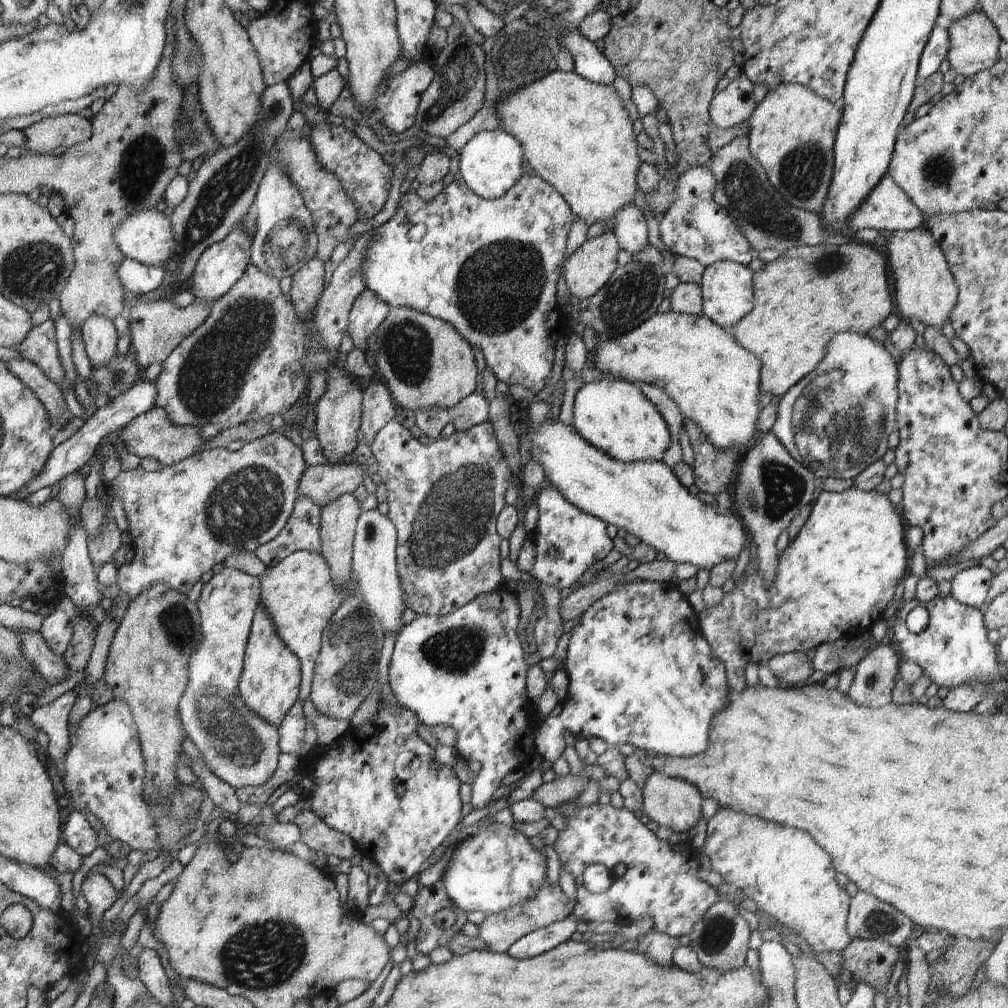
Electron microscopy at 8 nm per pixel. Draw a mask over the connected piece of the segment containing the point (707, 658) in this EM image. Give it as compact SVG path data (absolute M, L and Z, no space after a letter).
M632 579L630 582L620 583L612 592L596 599L571 625L568 626L572 636L569 640L565 672L568 679L568 689L565 699L561 702L563 709L560 715L546 717L541 720L535 732L535 750L541 759L556 758L562 752L565 737L572 736L580 739L602 738L610 746L632 744L640 750L647 750L650 755L661 757L689 757L700 754L709 745L709 726L716 713L721 713L729 696L730 688L727 683L724 663L712 652L712 647L704 638L699 627L698 614L688 603L688 598L682 594L674 582L645 581Z

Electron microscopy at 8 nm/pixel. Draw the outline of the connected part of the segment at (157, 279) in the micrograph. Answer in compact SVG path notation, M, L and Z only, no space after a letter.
M125 257L119 264L117 275L123 289L130 295L136 296L156 290L164 280L165 270Z

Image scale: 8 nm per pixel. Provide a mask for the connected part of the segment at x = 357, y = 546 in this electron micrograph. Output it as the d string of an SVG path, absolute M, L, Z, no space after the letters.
M378 509L361 511L353 540L351 566L353 583L358 584L355 589L362 596L371 613L381 622L384 635L390 632L397 634L395 638L406 626L402 624L400 618L407 608L401 583L397 577L396 547L397 532L392 521Z

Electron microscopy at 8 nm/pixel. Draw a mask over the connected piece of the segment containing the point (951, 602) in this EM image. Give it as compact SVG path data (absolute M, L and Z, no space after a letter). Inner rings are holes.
M951 594L944 597L938 595L929 601L908 597L898 607L890 624L900 654L906 660L916 662L924 674L940 687L952 688L964 683L979 687L979 682L984 681L989 686L988 693L1002 678L998 668L997 646L988 641L989 630L983 615L977 608L961 605ZM916 606L926 608L929 614L927 626L918 634L908 631L906 627L906 616Z

